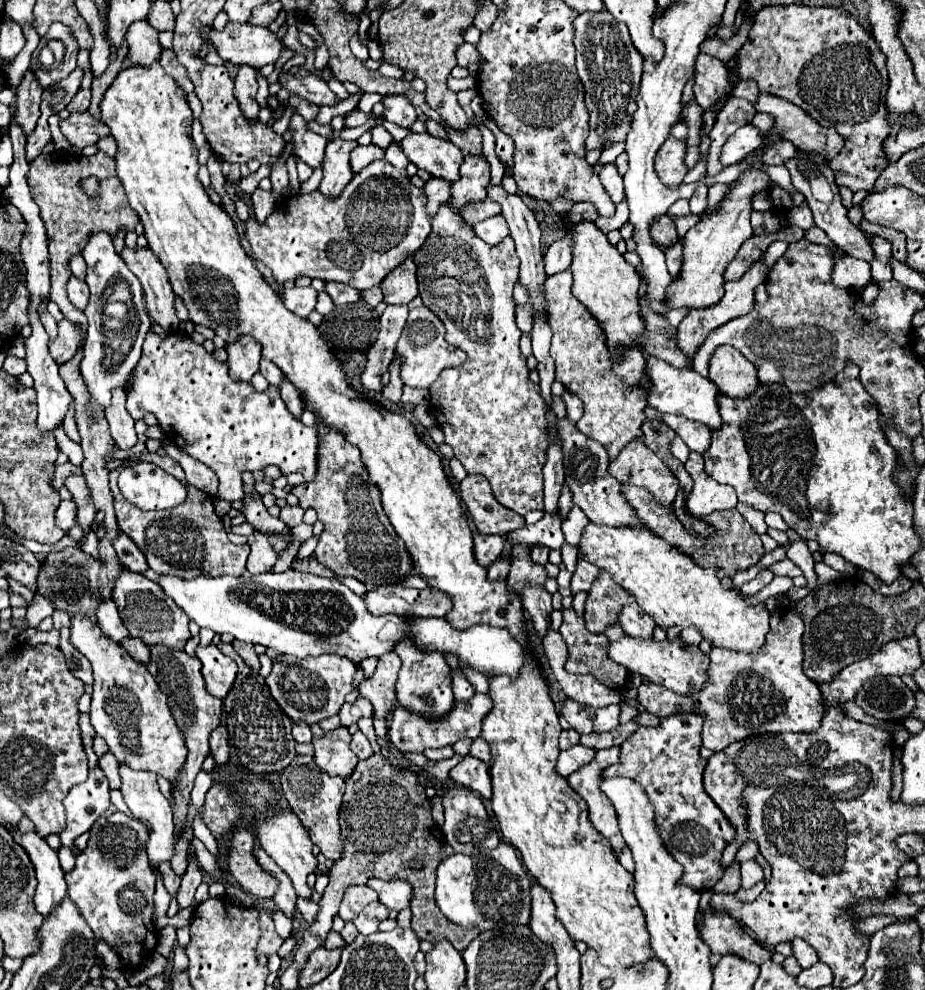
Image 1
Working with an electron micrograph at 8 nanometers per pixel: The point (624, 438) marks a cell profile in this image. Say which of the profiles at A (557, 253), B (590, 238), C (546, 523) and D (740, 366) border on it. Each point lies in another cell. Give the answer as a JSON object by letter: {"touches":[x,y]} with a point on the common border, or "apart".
{"A":{"touches":[557,273]},"B":{"touches":[602,328]},"C":"apart","D":"apart"}

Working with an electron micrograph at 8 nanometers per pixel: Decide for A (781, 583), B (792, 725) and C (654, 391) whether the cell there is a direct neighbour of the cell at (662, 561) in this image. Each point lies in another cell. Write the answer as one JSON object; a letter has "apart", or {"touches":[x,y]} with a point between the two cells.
{"A":{"touches":[751,605]},"B":{"touches":[744,651]},"C":"apart"}

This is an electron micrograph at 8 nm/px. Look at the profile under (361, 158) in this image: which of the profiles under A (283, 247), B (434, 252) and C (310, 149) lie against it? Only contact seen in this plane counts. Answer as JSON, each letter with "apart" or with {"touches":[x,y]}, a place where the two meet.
{"A":{"touches":[367,165]},"B":"apart","C":"apart"}

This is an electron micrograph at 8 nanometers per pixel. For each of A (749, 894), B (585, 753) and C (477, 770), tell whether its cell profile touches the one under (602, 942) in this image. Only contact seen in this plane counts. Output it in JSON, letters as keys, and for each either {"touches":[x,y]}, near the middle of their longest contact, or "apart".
{"A":"apart","B":{"touches":[555,767]},"C":{"touches":[490,781]}}

